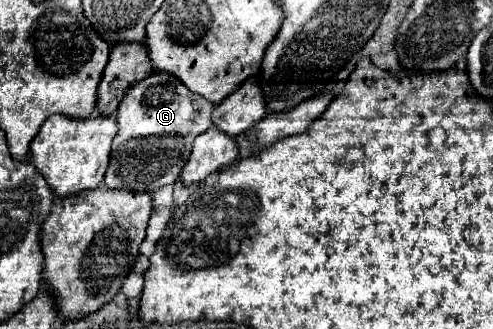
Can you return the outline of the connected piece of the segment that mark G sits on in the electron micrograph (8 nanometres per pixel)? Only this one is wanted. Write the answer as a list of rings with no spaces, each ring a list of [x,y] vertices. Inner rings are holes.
[[[154,72],[142,82],[138,82],[134,88],[126,92],[116,112],[118,132],[112,142],[112,156],[110,156],[106,176],[104,176],[104,188],[128,188],[132,192],[156,192],[162,186],[174,184],[192,152],[194,138],[212,126],[212,120],[210,120],[212,108],[214,106],[206,98],[190,92],[176,76]]]

